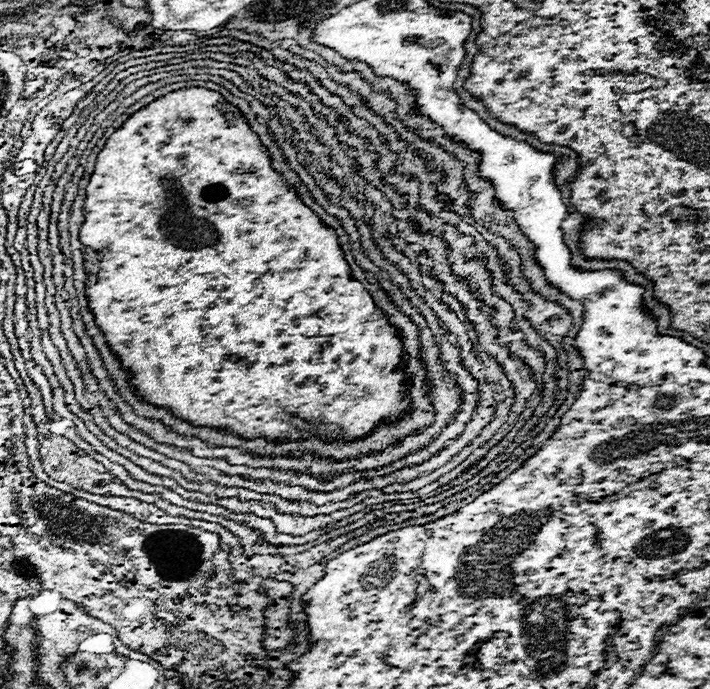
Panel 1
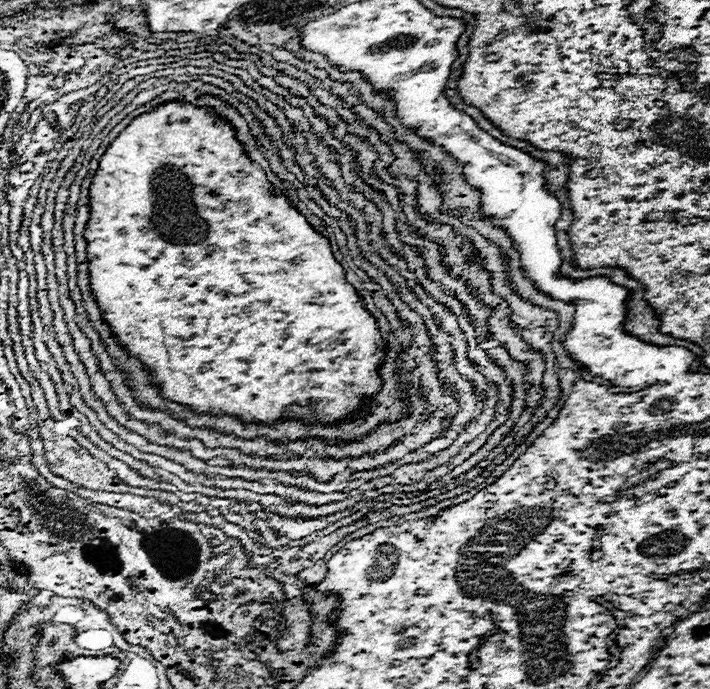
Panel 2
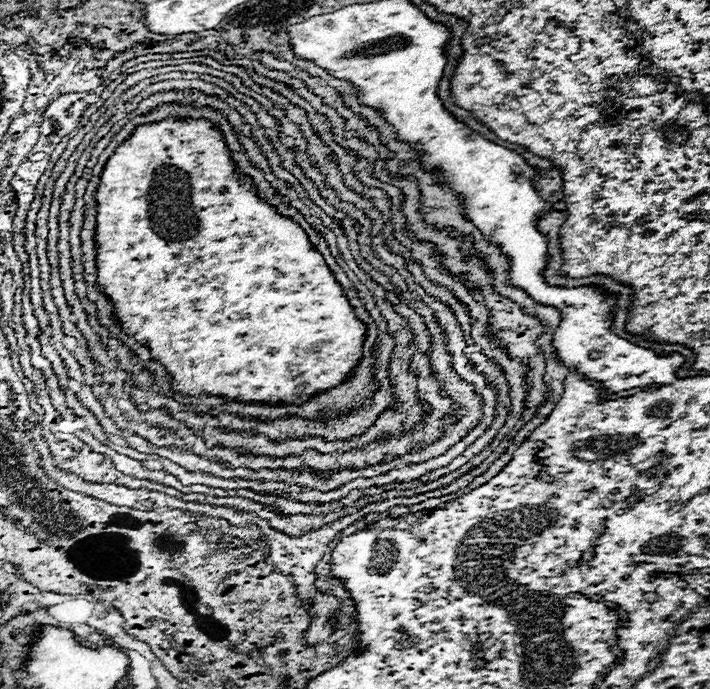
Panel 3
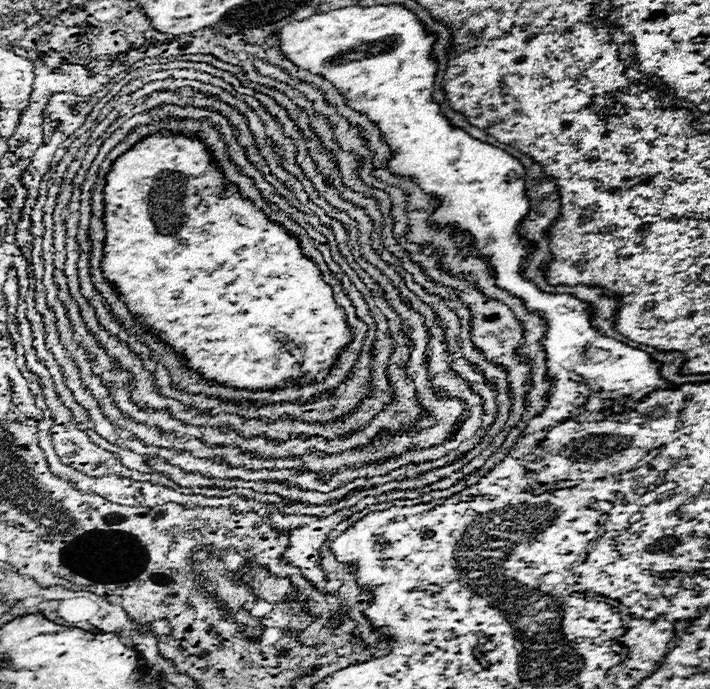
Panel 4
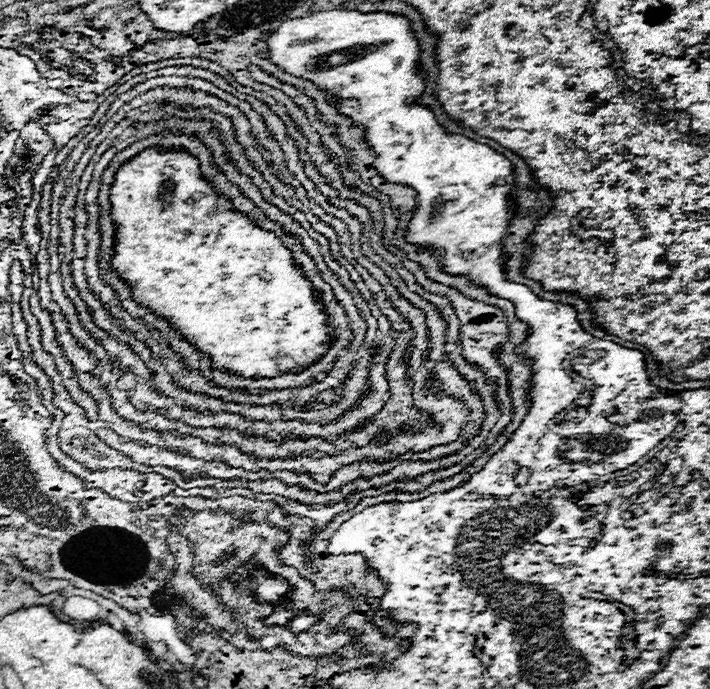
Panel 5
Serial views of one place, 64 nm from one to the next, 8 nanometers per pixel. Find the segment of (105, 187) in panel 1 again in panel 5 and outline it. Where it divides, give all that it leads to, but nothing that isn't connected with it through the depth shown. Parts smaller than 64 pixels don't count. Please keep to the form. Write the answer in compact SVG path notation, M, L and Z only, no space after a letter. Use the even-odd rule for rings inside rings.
M148 148L148 150L140 152L138 156L134 156L130 162L126 162L116 172L116 180L114 180L110 192L112 192L112 216L118 226L116 254L112 258L112 268L120 274L120 278L124 278L130 284L132 294L140 304L148 306L152 312L156 312L164 318L170 318L170 322L176 330L180 330L204 354L212 356L212 362L216 368L226 368L228 372L240 374L244 378L280 376L282 372L292 372L304 364L310 364L314 358L318 358L320 354L326 352L324 344L328 342L328 336L326 336L326 326L324 326L326 316L322 312L322 304L316 302L310 282L304 280L302 272L294 268L292 254L282 246L282 242L274 234L264 232L262 228L254 228L254 224L246 216L230 210L230 202L202 180L200 168L198 168L198 162L194 156L188 156L186 152L160 152L156 148Z

